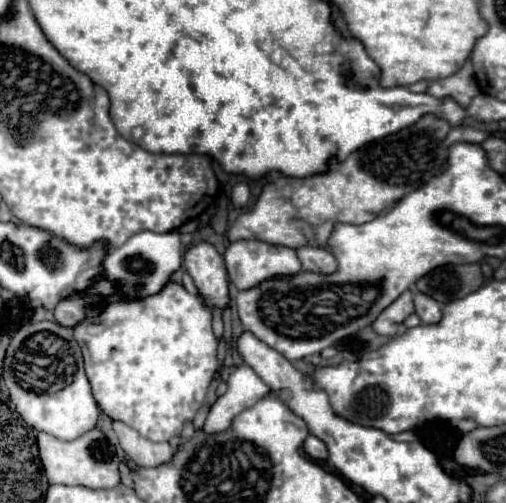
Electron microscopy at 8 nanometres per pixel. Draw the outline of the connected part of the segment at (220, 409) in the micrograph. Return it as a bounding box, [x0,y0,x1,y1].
[203,366,273,432]

